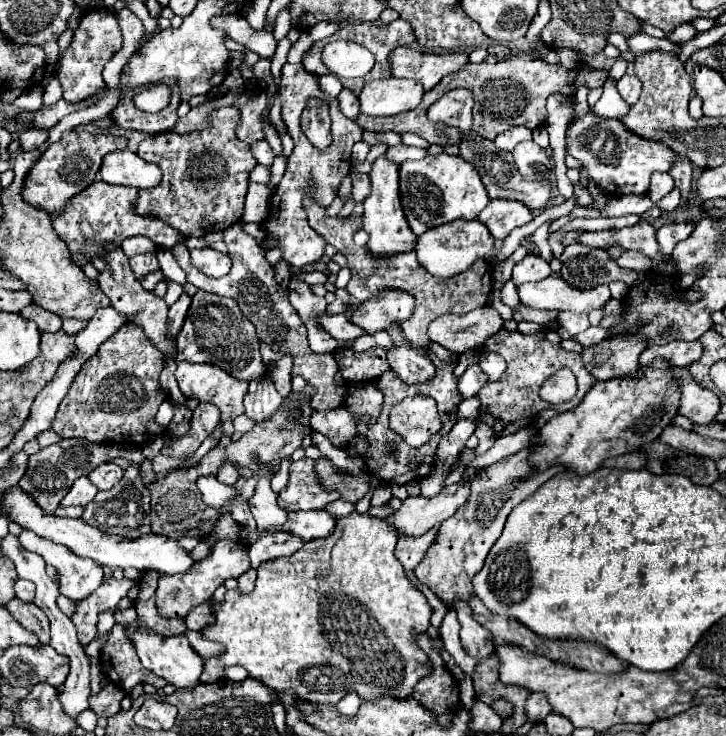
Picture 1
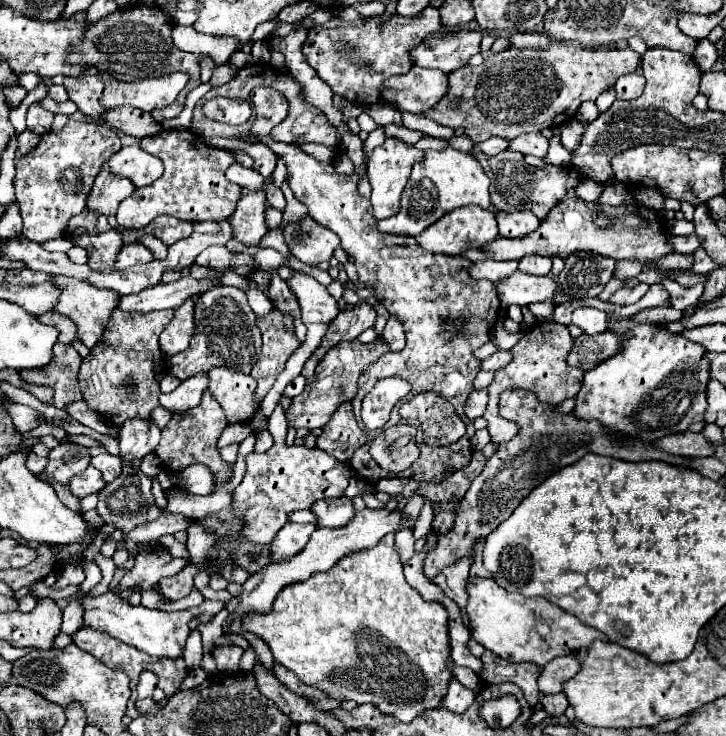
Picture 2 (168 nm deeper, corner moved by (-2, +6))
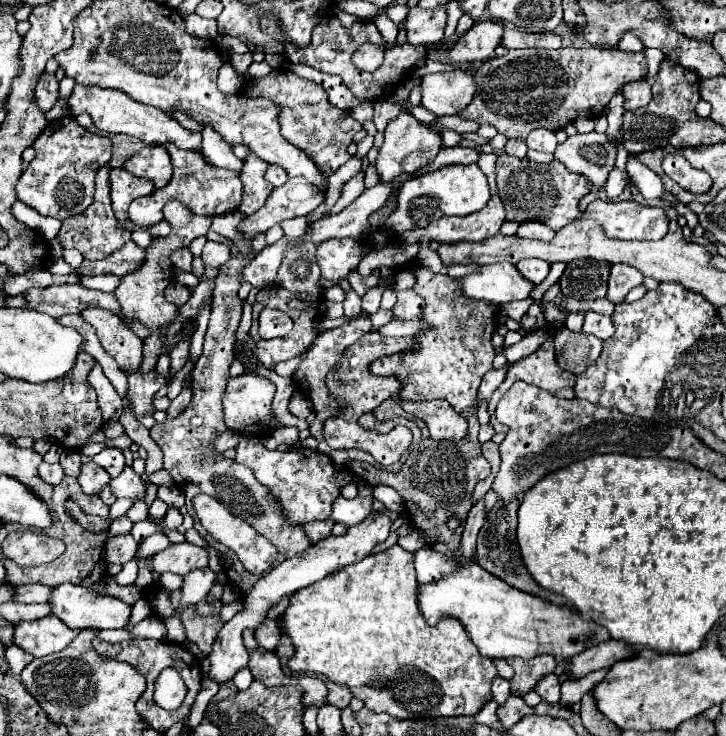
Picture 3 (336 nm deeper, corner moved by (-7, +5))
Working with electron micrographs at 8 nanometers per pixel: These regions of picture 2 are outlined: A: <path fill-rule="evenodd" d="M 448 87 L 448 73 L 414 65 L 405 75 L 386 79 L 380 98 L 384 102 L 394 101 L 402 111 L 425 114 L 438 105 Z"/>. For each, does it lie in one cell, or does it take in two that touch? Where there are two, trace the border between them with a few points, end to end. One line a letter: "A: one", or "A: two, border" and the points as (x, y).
A: one

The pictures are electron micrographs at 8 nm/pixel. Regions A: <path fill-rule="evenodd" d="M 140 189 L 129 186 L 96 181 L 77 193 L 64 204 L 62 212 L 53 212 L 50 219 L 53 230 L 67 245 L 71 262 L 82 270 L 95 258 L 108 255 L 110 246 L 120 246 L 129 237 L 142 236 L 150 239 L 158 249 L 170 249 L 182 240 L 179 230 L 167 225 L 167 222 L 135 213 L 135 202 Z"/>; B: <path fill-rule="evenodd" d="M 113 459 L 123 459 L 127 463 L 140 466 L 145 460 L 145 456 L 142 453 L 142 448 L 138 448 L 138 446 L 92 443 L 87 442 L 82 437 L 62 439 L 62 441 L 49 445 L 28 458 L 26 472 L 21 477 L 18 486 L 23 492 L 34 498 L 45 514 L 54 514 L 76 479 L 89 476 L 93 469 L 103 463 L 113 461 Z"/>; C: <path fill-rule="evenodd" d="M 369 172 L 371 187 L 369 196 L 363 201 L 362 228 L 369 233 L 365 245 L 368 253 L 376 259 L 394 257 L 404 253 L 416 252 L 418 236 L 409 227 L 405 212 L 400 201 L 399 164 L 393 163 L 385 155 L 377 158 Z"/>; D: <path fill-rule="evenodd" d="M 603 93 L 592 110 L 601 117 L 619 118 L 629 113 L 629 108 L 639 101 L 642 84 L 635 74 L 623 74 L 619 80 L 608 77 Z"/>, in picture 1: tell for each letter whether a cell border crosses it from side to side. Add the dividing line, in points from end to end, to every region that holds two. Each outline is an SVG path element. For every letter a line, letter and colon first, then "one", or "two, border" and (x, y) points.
A: one
B: one
C: one
D: two, border (617, 80), (616, 89), (619, 95), (630, 105)

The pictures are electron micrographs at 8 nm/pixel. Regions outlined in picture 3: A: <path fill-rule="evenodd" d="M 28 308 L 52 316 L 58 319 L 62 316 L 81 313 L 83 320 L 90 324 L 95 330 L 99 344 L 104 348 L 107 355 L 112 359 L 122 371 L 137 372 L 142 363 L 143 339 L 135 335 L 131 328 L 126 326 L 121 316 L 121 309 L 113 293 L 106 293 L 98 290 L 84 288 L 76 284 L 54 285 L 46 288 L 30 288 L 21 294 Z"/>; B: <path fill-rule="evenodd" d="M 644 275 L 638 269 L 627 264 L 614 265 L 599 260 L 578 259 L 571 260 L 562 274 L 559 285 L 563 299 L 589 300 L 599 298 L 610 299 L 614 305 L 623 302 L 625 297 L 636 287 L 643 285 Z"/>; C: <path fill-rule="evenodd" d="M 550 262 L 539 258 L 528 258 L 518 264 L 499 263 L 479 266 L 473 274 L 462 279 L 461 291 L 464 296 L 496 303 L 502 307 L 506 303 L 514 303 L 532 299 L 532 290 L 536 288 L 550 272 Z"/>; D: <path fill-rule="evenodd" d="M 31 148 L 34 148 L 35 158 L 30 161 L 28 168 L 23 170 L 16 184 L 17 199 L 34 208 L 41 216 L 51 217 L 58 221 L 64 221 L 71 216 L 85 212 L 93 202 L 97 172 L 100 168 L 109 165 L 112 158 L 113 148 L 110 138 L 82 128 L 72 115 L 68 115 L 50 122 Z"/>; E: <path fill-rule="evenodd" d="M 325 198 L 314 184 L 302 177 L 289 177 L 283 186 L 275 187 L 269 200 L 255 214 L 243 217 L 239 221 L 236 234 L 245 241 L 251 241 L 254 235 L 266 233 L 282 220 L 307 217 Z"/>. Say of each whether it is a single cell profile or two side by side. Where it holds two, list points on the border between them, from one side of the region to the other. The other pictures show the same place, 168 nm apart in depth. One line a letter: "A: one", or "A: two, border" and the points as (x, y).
A: two, border (81, 313), (86, 307), (98, 306), (111, 309), (120, 316)
B: two, border (612, 265), (607, 279), (605, 296)
C: two, border (515, 264), (515, 267), (527, 279), (537, 284)
D: one
E: one

